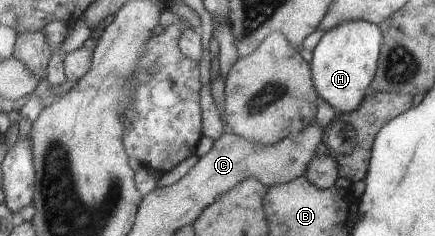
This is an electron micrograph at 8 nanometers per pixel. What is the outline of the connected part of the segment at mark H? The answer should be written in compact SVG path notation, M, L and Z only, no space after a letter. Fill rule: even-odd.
M364 20L342 22L324 32L312 50L314 89L337 115L354 113L362 105L364 91L376 75L380 43L383 43L380 30L380 26Z

